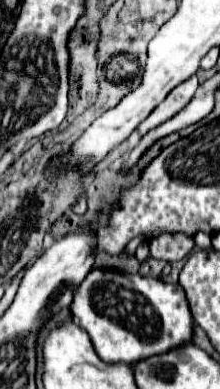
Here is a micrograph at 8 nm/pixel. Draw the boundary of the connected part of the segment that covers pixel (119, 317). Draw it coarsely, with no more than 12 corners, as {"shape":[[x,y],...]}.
{"shape":[[91,269],[69,311],[107,363],[191,343],[181,285]]}

